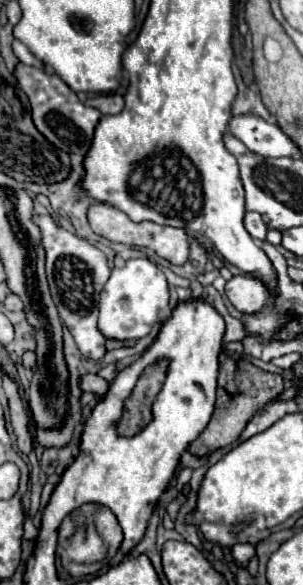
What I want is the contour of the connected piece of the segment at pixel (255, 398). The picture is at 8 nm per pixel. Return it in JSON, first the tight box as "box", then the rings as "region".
{"box":[189,354,283,456],"region":[[[221,354],[221,368],[219,368],[219,390],[217,390],[217,406],[211,416],[211,422],[207,428],[201,432],[201,436],[189,446],[189,452],[193,456],[205,456],[217,448],[225,448],[233,444],[247,422],[267,404],[271,402],[279,392],[283,390],[281,376],[279,374],[269,374],[259,370],[247,360],[241,358],[229,358],[227,354]]]}

